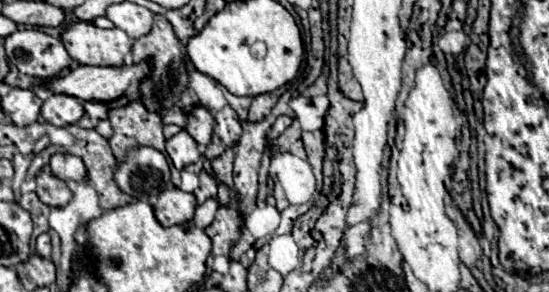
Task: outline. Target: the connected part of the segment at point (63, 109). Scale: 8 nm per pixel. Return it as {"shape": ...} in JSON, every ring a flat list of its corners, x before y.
{"shape":[[52,95,42,103,40,115,52,125,72,125,84,115,82,101,70,95]]}

